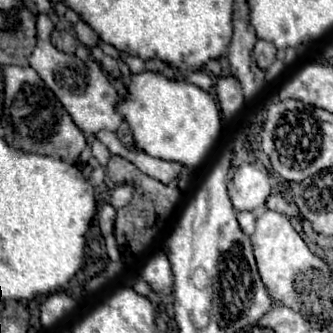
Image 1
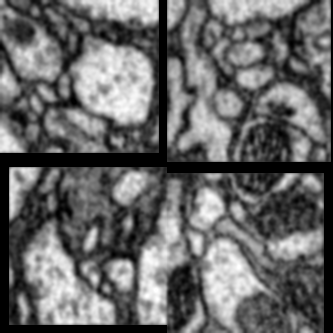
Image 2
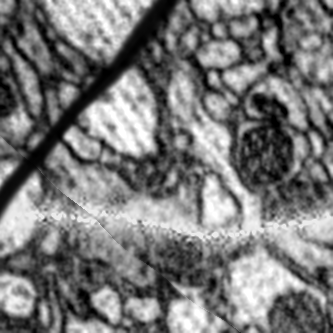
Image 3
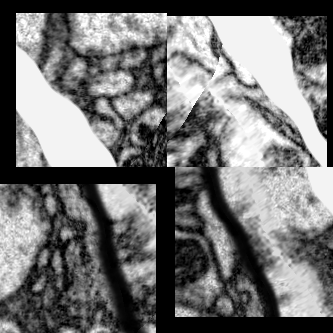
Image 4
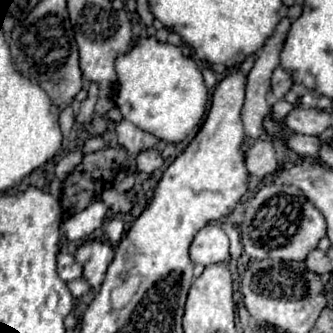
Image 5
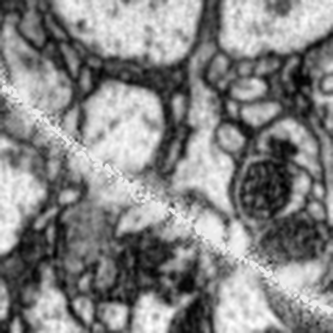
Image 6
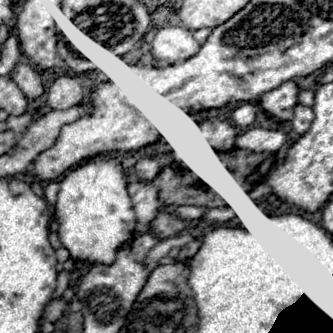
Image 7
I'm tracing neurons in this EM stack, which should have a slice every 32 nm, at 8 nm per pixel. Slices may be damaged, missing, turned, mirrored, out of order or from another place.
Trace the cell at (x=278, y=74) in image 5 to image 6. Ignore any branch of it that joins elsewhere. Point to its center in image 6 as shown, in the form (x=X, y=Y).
(x=219, y=67)

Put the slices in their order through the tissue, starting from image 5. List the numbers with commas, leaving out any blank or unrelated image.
5, 7, 1, 2, 6, 4, 3

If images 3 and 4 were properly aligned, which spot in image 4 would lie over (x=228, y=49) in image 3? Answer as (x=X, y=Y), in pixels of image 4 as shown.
(x=119, y=79)

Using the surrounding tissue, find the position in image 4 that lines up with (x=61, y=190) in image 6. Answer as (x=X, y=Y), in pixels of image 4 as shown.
(x=63, y=223)

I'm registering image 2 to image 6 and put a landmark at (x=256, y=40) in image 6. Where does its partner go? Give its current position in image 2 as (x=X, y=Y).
(x=247, y=5)

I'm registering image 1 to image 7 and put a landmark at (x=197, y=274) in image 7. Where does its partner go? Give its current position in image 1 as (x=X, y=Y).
(x=61, y=169)

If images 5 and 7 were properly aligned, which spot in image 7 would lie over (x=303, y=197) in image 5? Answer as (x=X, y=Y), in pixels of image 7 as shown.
(x=58, y=37)

